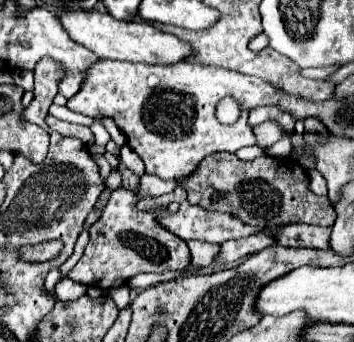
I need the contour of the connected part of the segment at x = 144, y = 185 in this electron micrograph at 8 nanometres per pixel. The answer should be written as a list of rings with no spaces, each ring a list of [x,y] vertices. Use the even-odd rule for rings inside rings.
[[[145,173],[140,178],[139,190],[136,193],[136,196],[161,196],[171,192],[178,185],[180,185],[180,179],[165,181],[157,176]]]

